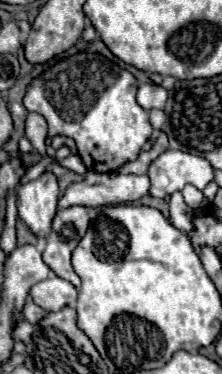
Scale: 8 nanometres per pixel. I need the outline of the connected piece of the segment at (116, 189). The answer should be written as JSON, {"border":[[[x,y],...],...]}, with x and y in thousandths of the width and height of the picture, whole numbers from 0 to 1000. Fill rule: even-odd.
{"border":[[[396,460],[369,487],[333,487],[297,503],[288,524],[261,535],[261,551],[315,556],[315,551],[468,551],[468,545],[604,540],[658,524],[667,508],[676,508],[667,471],[523,465],[514,476],[495,476],[486,465]]]}

